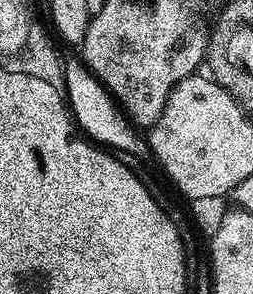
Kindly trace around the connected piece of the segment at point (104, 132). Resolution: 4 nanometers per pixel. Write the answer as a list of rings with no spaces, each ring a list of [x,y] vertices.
[[[76,61],[64,63],[64,82],[70,113],[81,132],[102,147],[123,150],[133,156],[148,157],[150,149],[144,135],[126,117],[124,111],[112,98],[112,94],[90,73],[88,67],[82,61]]]

